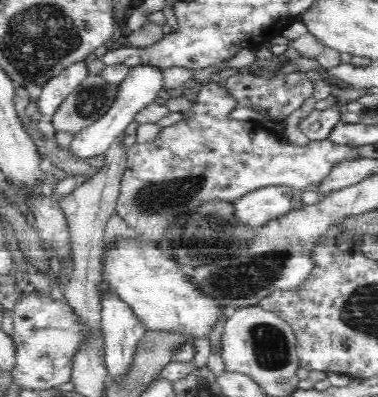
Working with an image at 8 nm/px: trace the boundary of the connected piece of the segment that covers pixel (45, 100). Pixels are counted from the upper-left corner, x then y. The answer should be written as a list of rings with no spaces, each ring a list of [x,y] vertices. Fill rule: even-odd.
[[[85,60],[75,62],[75,64],[65,68],[61,75],[43,86],[38,100],[39,111],[44,115],[52,116],[59,104],[65,100],[65,97],[70,95],[91,75],[89,63]]]

